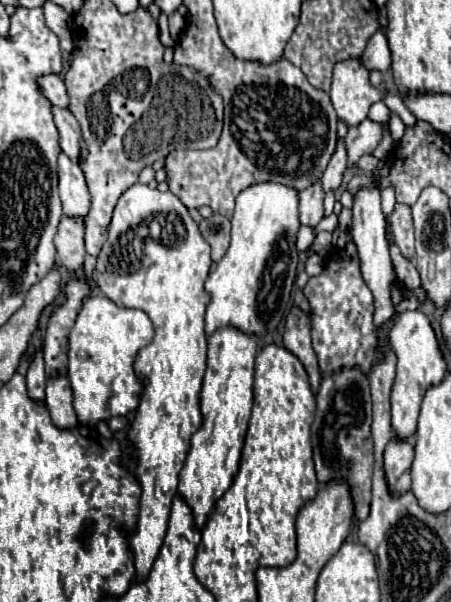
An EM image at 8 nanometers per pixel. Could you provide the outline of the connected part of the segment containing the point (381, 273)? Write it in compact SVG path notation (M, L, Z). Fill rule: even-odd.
M370 187L370 189L360 189L358 195L354 197L354 221L352 221L352 241L358 249L358 257L360 257L360 271L362 277L366 281L366 285L370 287L372 295L374 295L374 325L378 331L384 331L384 325L394 317L394 303L392 303L392 283L396 283L396 275L392 269L392 261L390 261L390 253L388 253L388 243L386 243L386 217L382 215L380 209L380 189L378 187Z

